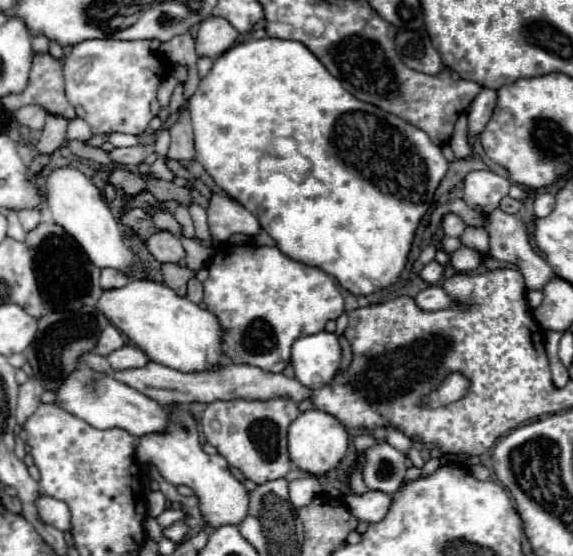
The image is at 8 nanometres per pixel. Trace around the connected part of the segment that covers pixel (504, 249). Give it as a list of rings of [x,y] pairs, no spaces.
[[[494,210],[486,216],[486,222],[484,222],[484,228],[486,232],[490,234],[490,256],[494,256],[496,260],[502,260],[502,262],[512,262],[514,266],[518,266],[524,274],[524,280],[526,280],[526,286],[530,290],[542,290],[544,284],[554,278],[554,270],[548,266],[548,262],[536,254],[536,250],[532,248],[530,244],[530,236],[528,236],[528,230],[524,226],[522,220],[518,220],[516,216],[512,214],[506,214],[502,210]]]

